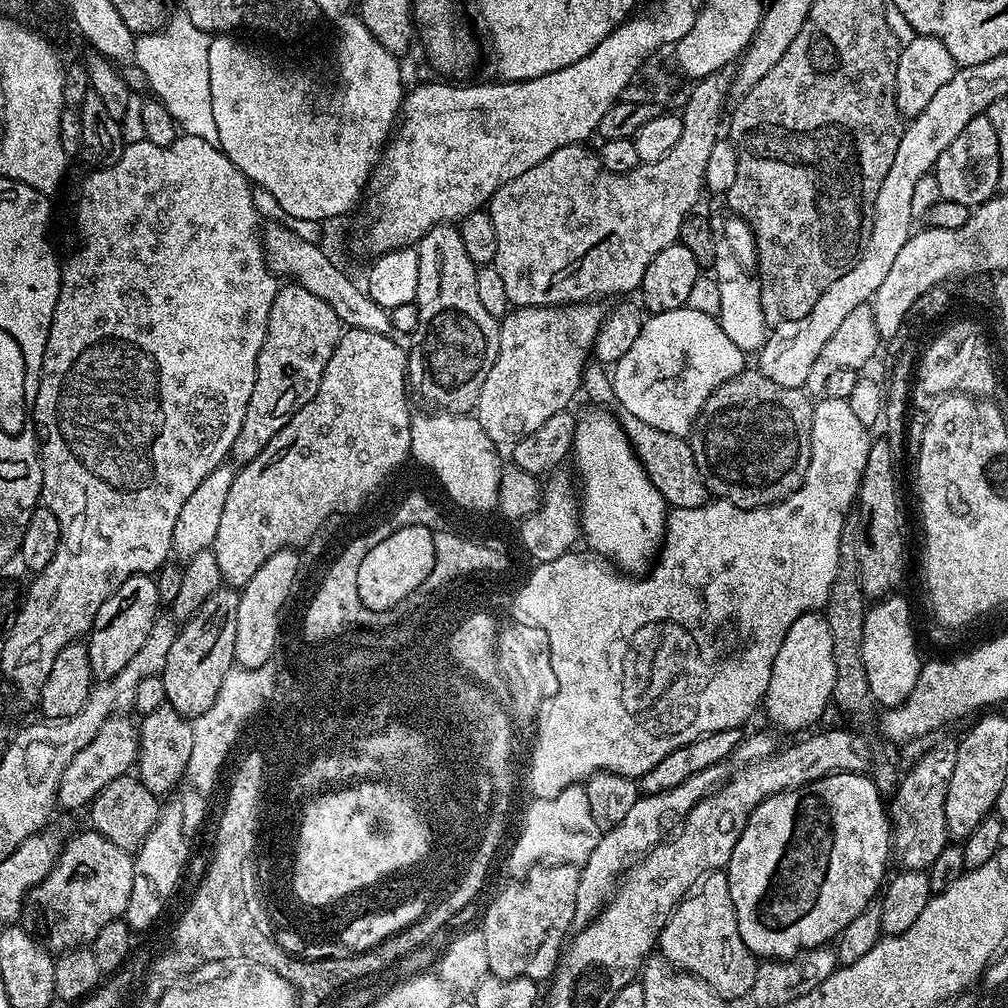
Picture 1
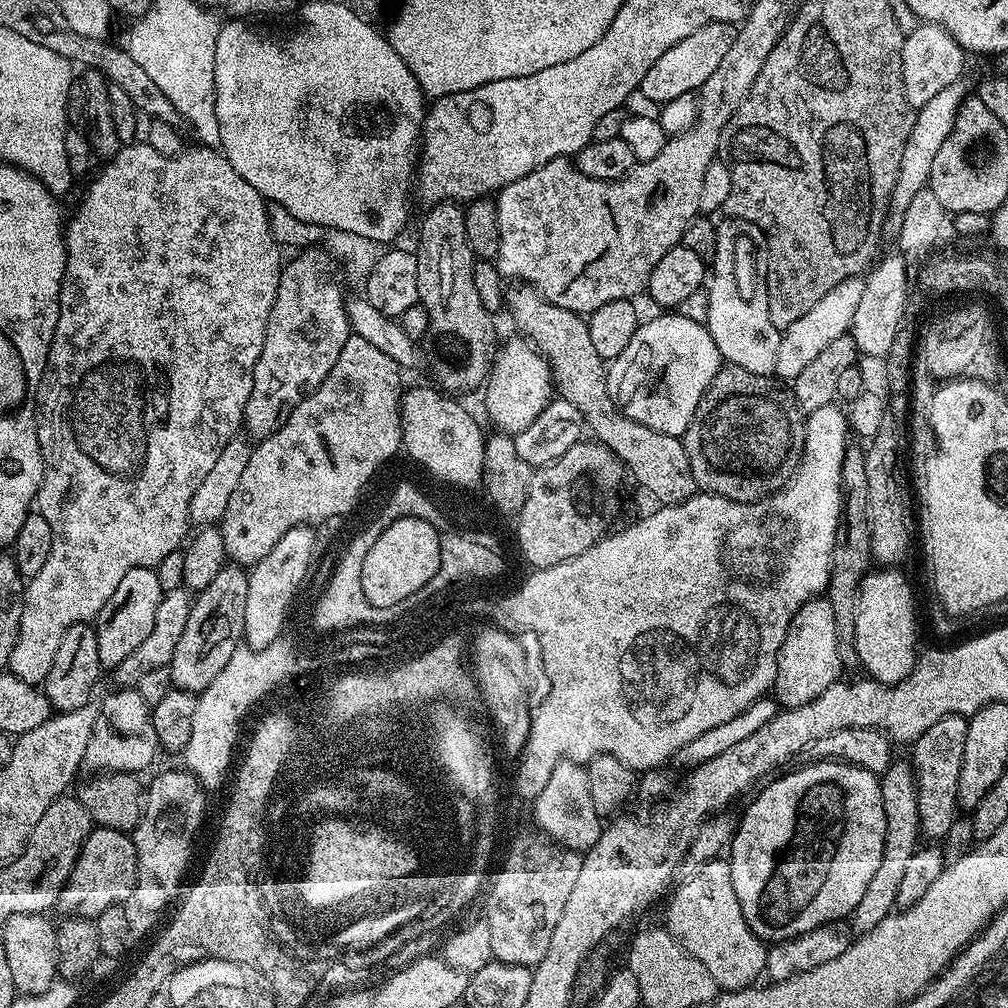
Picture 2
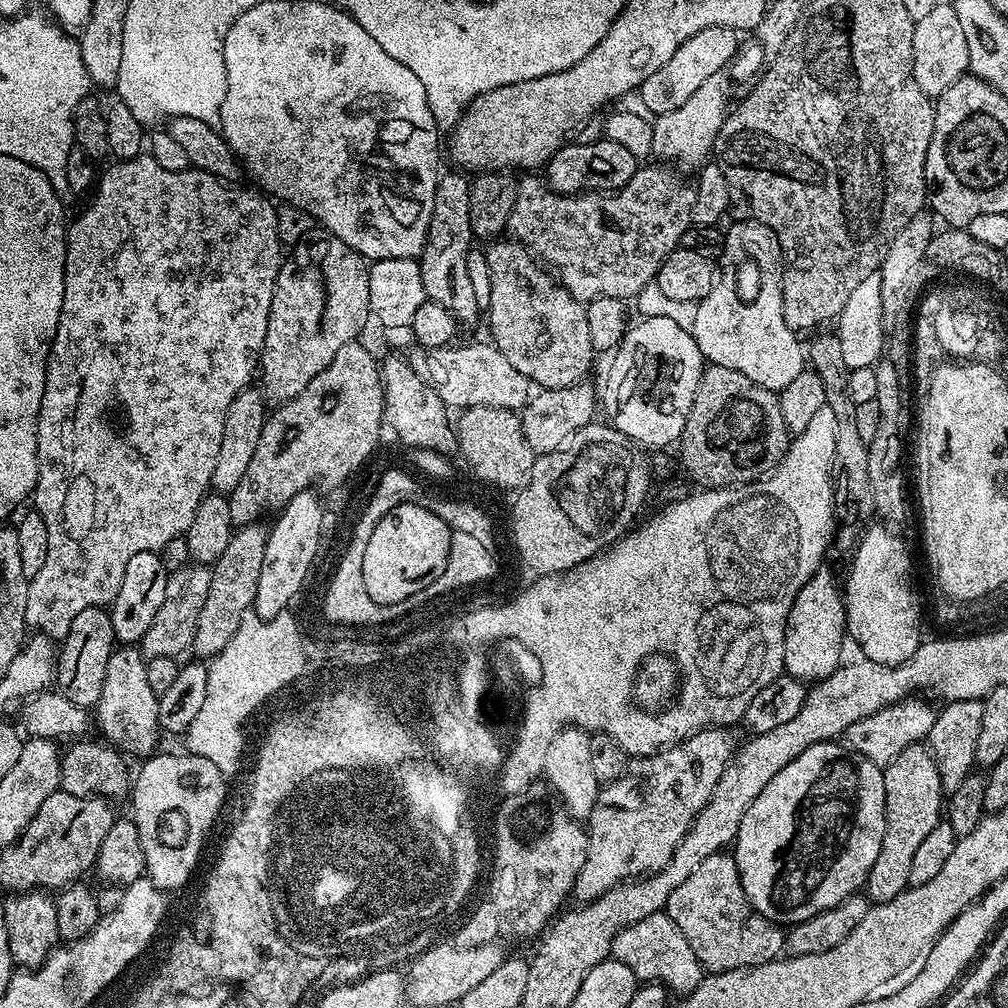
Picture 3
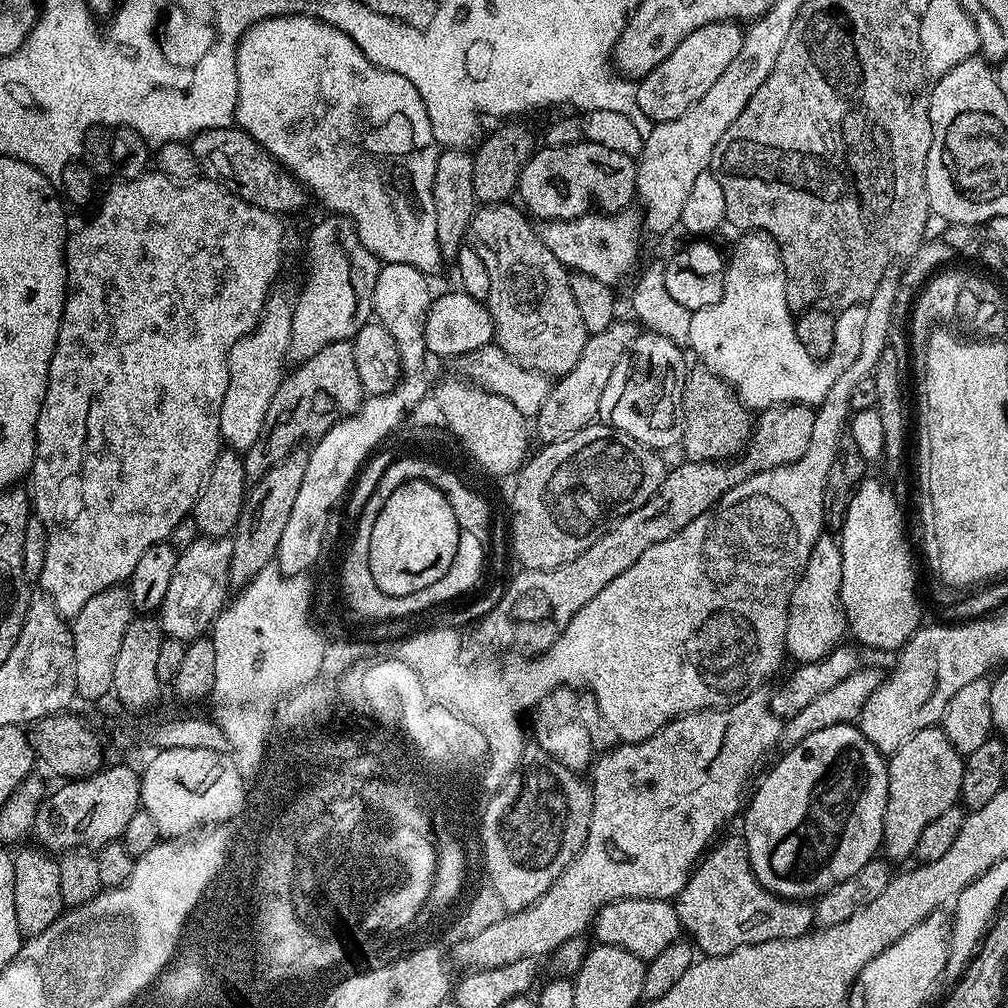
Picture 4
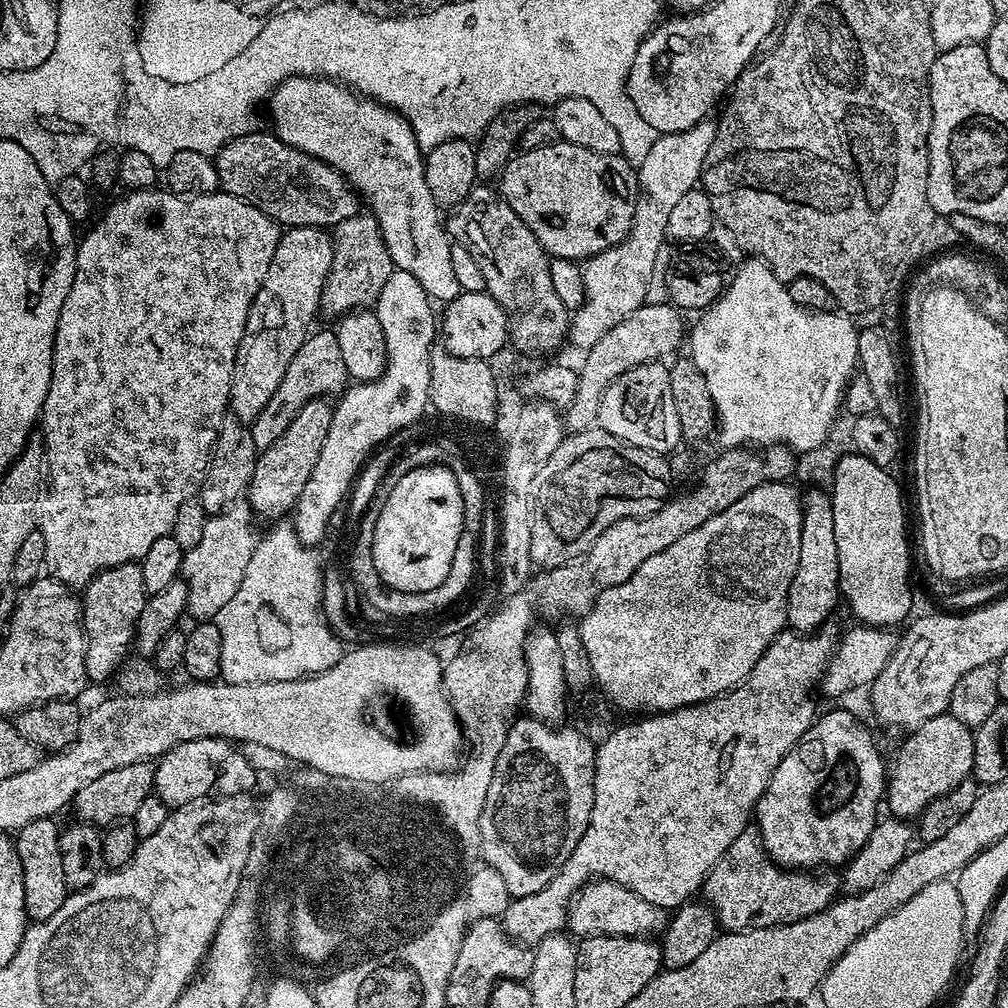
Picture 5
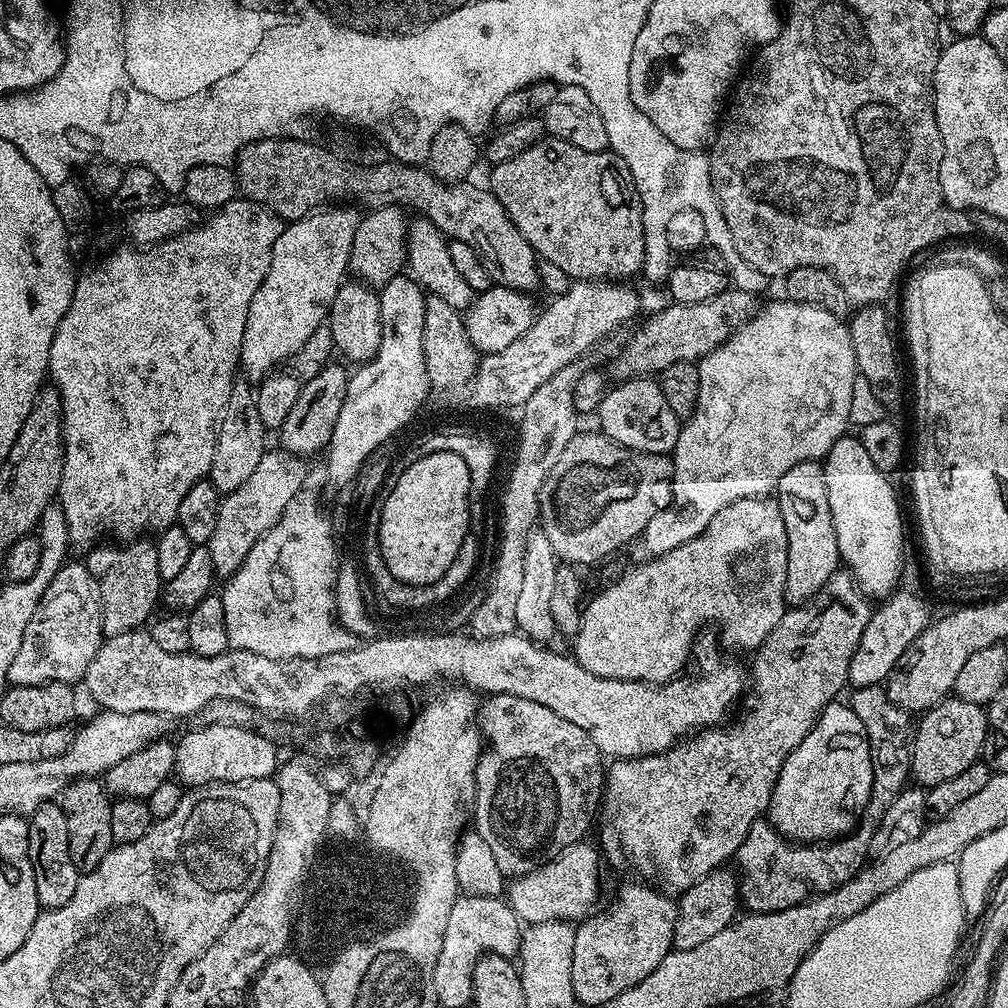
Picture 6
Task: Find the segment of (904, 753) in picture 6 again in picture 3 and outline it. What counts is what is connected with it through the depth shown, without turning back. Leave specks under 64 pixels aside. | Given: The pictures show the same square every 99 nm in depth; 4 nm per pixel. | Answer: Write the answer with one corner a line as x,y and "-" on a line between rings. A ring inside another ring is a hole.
727,851
710,854
710,858
706,858
706,862
702,862
702,866
698,866
698,870
694,870
678,890
674,890
674,894
670,894
666,911
670,918
674,918
678,930
682,930
686,942
690,942
690,950
694,950
701,968
709,973
733,972
736,968
765,964
784,952
785,929
752,911
742,890
736,857

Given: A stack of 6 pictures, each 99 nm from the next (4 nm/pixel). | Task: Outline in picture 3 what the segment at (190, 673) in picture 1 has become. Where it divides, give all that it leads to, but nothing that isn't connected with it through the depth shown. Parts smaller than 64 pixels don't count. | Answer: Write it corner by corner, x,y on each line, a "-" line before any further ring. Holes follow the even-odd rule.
263,523
239,525
233,531
226,550
222,550
222,558
211,565
212,577
210,578
210,590
206,594
206,602
202,606
202,614
198,614
198,626
194,630
191,651
197,652
197,657
211,658
234,638
238,626
244,621
244,615
256,601
258,590
259,562
262,554
266,554
266,542
268,541
268,528

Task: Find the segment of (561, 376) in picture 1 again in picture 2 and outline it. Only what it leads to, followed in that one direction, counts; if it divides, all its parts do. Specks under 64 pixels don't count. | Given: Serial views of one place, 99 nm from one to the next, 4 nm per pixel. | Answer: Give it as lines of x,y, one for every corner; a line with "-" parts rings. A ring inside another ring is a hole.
516,338
508,345
497,351
493,362
492,370
488,379
483,385
484,408
492,419
492,424
497,433
515,434
526,430
542,410
554,398
554,385
552,383
552,372
544,357
529,346
523,339

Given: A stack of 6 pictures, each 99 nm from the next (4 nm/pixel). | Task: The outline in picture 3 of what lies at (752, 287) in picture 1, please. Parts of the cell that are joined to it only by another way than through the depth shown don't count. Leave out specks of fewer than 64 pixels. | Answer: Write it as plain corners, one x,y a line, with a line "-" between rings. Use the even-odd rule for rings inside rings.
743,218
732,224
723,233
724,247
718,257
718,275
710,294
699,301
695,323
691,330
692,337
698,342
698,350
708,364
721,364
730,370
738,370
738,374
746,374
758,386
771,392
780,393
800,372
806,368
806,352
799,344
797,333
786,326
786,318
782,314
782,278
784,277
784,254
780,243
762,222
751,218
-
750,268
756,278
756,286
750,296
744,294
742,278
744,270

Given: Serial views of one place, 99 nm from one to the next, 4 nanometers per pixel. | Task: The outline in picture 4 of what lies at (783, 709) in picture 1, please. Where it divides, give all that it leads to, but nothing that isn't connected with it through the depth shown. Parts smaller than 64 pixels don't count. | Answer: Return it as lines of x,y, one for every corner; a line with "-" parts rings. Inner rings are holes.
822,534
814,542
814,550
810,550
810,562
806,562
806,570
802,570
802,578
798,578
794,594
790,594
784,647
787,655
796,659
797,665
826,658
826,654
840,647
848,632
848,620
844,617
840,597
842,550
839,539
835,535
828,535

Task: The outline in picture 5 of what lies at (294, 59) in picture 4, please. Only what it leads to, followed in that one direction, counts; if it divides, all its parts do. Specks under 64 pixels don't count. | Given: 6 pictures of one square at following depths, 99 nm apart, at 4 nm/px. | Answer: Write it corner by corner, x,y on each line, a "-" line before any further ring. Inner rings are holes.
289,76
272,91
271,104
270,128
279,140
326,162
343,174
356,189
367,211
382,230
382,238
386,242
386,250
393,265
399,271
414,274
414,278
422,282
422,290
426,290
433,301
447,302
460,295
458,278
454,275
454,265
450,259
453,241
442,216
440,220
442,209
434,202
430,186
426,186
425,153
420,151
407,120
395,108
389,108
379,100
361,98
353,89
337,81
315,76

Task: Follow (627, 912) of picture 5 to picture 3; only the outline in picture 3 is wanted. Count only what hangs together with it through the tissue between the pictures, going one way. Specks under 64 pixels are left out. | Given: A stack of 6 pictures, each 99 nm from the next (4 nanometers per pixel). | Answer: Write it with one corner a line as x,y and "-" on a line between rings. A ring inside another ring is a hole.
667,911
655,912
650,918
642,918
640,922
623,928
612,943
611,959
625,963
640,982
664,985
672,994
692,992
706,975
694,950
690,950
690,942
686,942
682,930
678,930

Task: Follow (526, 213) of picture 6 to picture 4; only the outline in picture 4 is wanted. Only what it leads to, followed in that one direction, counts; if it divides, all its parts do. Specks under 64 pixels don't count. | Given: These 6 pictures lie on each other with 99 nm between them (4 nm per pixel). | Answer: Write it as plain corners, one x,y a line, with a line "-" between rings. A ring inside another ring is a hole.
587,142
557,148
544,146
534,151
524,164
518,200
540,222
573,220
593,210
605,214
619,212
627,209
637,195
636,167
633,157
618,154
618,150
606,150
606,146

